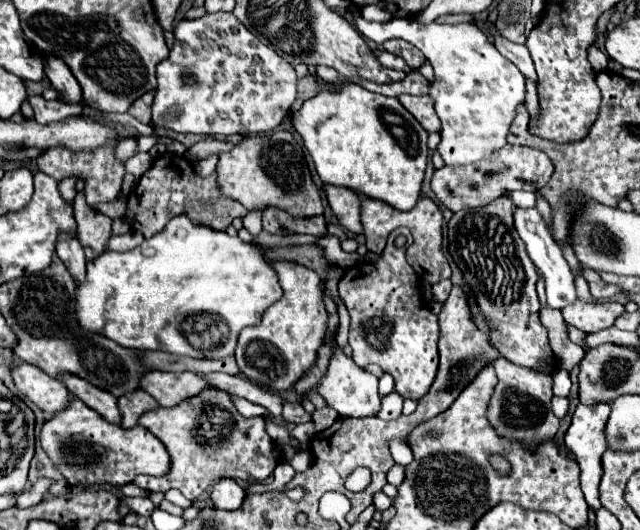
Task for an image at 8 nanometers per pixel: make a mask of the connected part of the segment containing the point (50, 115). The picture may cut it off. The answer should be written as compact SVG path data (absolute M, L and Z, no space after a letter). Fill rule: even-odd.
M32 96L32 98L28 98L28 102L34 108L34 120L40 122L40 124L58 122L58 120L64 120L66 116L80 114L80 110L82 110L80 104L64 104L60 100L48 102L42 96Z

